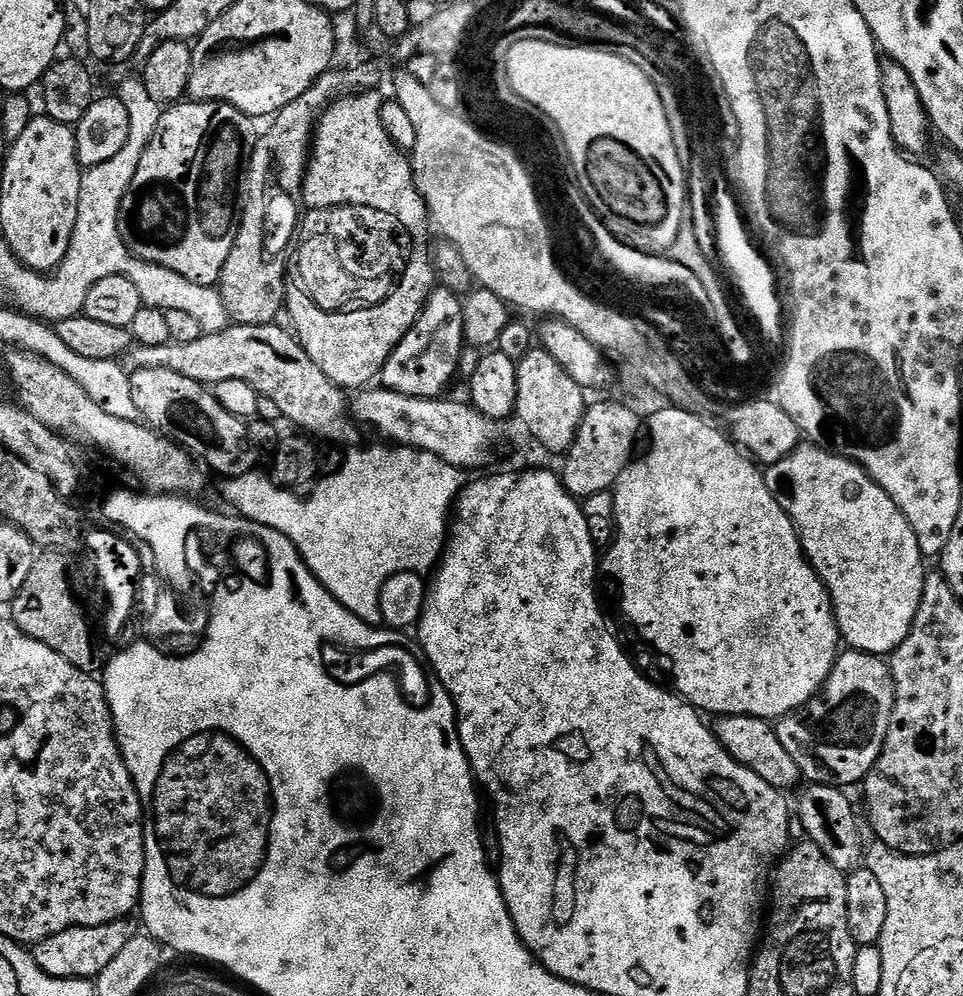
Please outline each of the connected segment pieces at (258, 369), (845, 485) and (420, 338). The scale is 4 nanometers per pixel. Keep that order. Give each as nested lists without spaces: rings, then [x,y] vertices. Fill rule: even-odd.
[[[276,322],[238,324],[221,332],[197,335],[197,340],[188,340],[185,344],[169,342],[162,346],[136,346],[131,349],[130,357],[136,368],[169,368],[174,374],[182,374],[205,386],[223,380],[241,380],[254,386],[256,393],[267,403],[269,400],[290,423],[300,427],[297,429],[313,437],[342,439],[349,424],[347,419],[344,421],[340,417],[346,412],[345,393],[326,378],[318,366],[314,366],[295,335],[287,327],[279,328],[278,325]]]
[[[801,446],[786,458],[782,458],[782,462],[767,465],[763,469],[763,474],[770,494],[778,502],[778,506],[782,506],[782,510],[790,517],[792,525],[796,527],[796,533],[800,539],[804,556],[812,564],[814,571],[820,575],[821,582],[828,588],[828,593],[832,599],[832,609],[836,612],[836,627],[840,629],[841,641],[849,649],[858,652],[869,652],[871,656],[884,658],[895,652],[898,646],[902,646],[906,634],[910,634],[912,623],[918,614],[918,606],[922,602],[926,558],[920,553],[918,538],[914,534],[910,522],[902,514],[902,510],[898,510],[898,506],[894,506],[894,498],[890,498],[890,494],[886,494],[886,490],[882,490],[882,486],[878,486],[873,482],[868,473],[860,465],[854,463],[853,460],[838,456],[835,452],[830,452],[828,449],[819,446]]]
[[[437,286],[428,295],[422,314],[412,329],[398,342],[398,346],[384,363],[383,387],[398,394],[418,398],[440,398],[445,395],[448,383],[457,379],[460,356],[466,347],[464,338],[464,306],[461,297],[451,289]]]

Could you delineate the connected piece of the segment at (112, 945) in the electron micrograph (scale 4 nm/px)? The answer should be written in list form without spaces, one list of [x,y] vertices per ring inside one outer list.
[[[127,919],[106,922],[102,926],[89,928],[71,928],[62,930],[62,934],[54,934],[41,944],[31,949],[31,954],[38,966],[46,974],[63,980],[92,980],[102,974],[106,966],[114,962],[114,958],[125,948],[134,936],[134,930]]]

